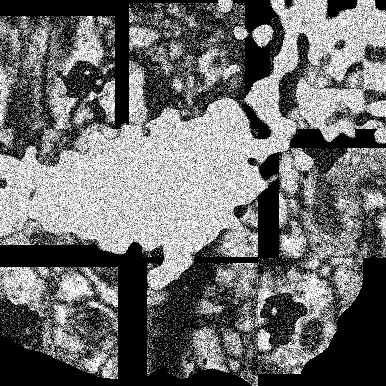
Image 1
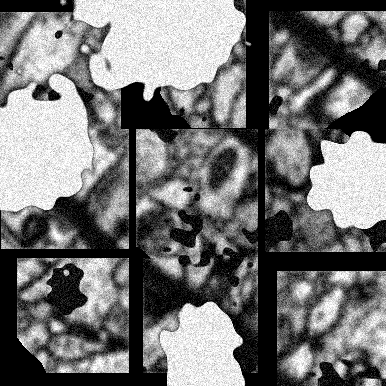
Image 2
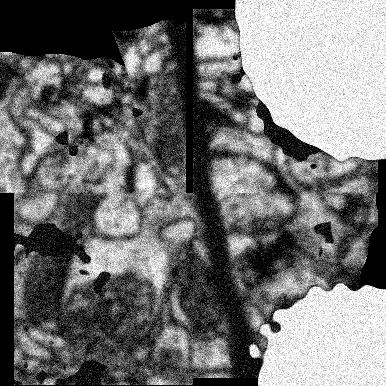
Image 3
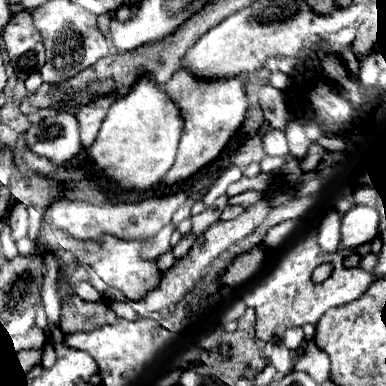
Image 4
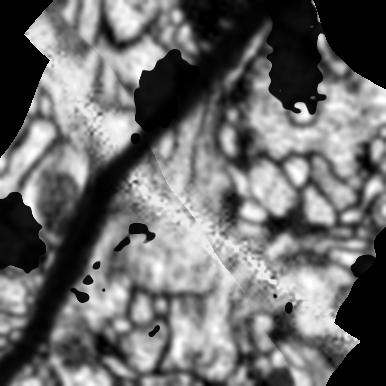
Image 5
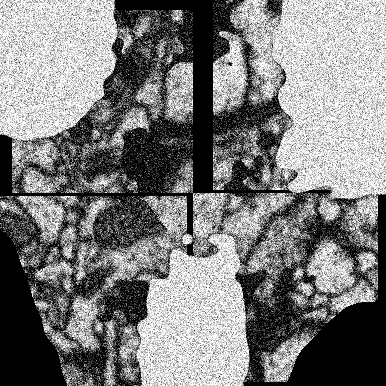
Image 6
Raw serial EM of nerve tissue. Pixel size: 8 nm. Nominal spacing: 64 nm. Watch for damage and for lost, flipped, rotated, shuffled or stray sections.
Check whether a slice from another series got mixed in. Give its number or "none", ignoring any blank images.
3

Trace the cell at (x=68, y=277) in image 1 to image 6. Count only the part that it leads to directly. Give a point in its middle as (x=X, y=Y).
(x=48, y=216)

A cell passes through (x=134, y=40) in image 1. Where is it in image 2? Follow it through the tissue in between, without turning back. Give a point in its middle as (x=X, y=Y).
(x=103, y=108)

